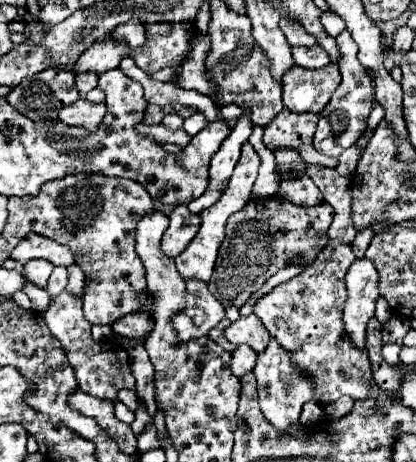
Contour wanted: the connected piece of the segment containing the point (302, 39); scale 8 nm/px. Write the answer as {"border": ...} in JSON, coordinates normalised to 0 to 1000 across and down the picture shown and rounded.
{"border":[[[678,37],[673,63],[683,67],[697,97],[726,97],[726,102],[755,102],[760,97],[760,80],[736,71],[736,63],[716,45],[707,45],[702,37]]]}

